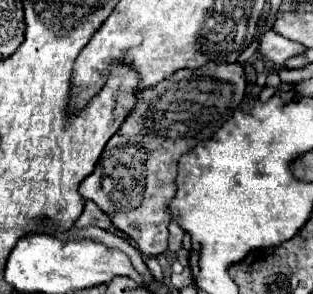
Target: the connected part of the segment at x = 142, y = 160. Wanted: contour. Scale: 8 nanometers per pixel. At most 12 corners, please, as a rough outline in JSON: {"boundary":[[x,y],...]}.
{"boundary":[[241,64],[137,96],[79,192],[167,250],[179,158],[245,98]]}

